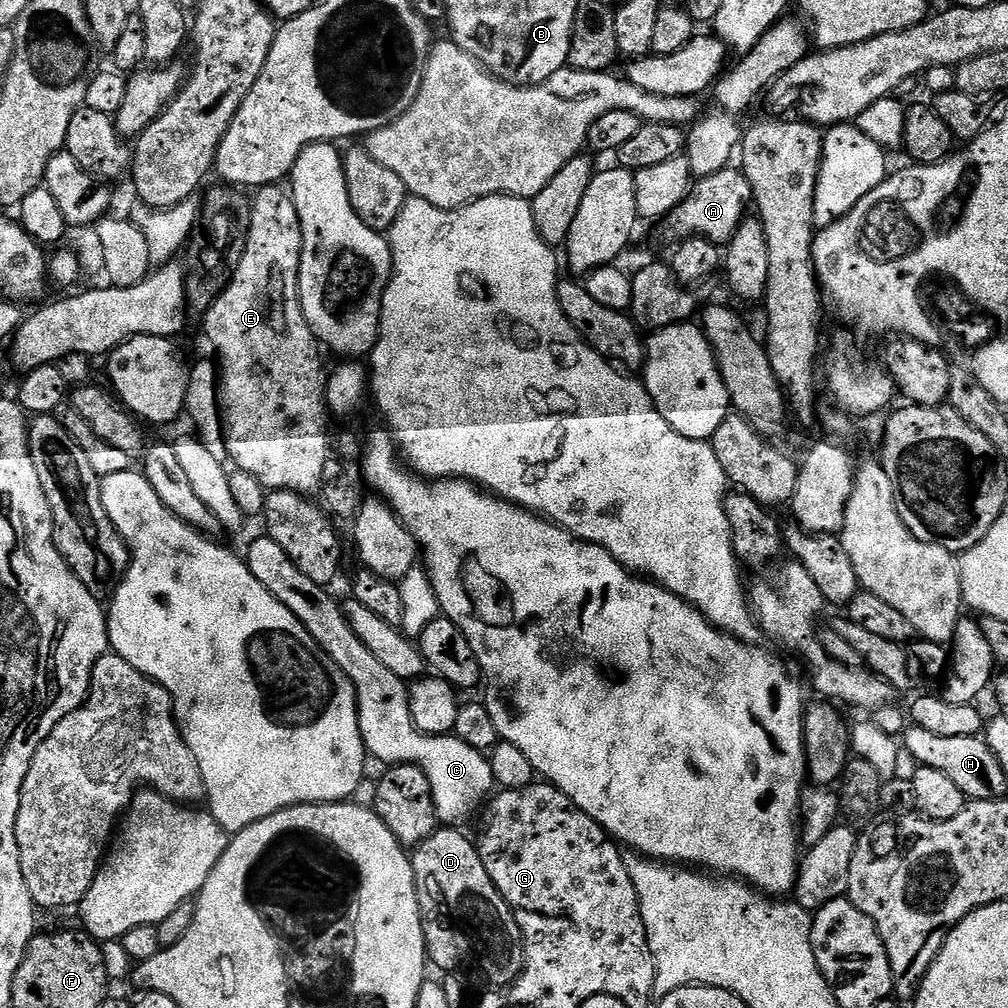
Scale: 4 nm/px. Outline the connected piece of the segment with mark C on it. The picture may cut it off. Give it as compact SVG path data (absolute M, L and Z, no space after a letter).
M266 534L260 537L248 548L246 563L250 574L298 618L302 626L318 642L318 646L331 660L350 678L356 691L358 706L358 722L362 730L365 749L372 752L384 763L384 766L394 764L417 764L426 774L432 787L432 797L436 807L436 819L444 826L464 826L472 816L476 807L483 805L493 795L494 781L492 778L492 761L483 752L462 742L455 734L447 736L428 736L419 732L414 726L410 706L408 705L408 690L405 681L399 680L350 630L344 618L344 609L331 596L327 587L310 582L284 556L282 546L274 542Z

